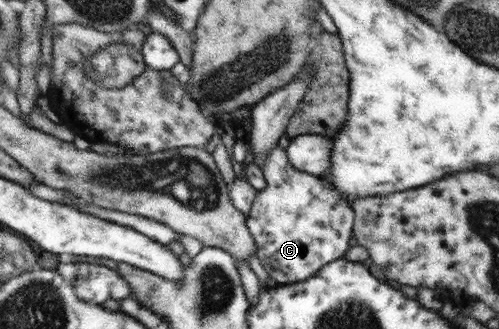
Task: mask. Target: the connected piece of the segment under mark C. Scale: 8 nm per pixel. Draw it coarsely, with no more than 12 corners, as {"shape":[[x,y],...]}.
{"shape":[[275,145],[246,225],[261,268],[301,283],[342,259],[351,204]]}

